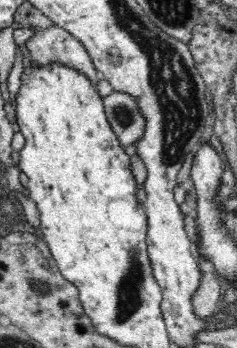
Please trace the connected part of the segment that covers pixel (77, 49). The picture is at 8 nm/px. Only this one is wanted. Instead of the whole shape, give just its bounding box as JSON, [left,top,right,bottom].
[26,25,98,84]

